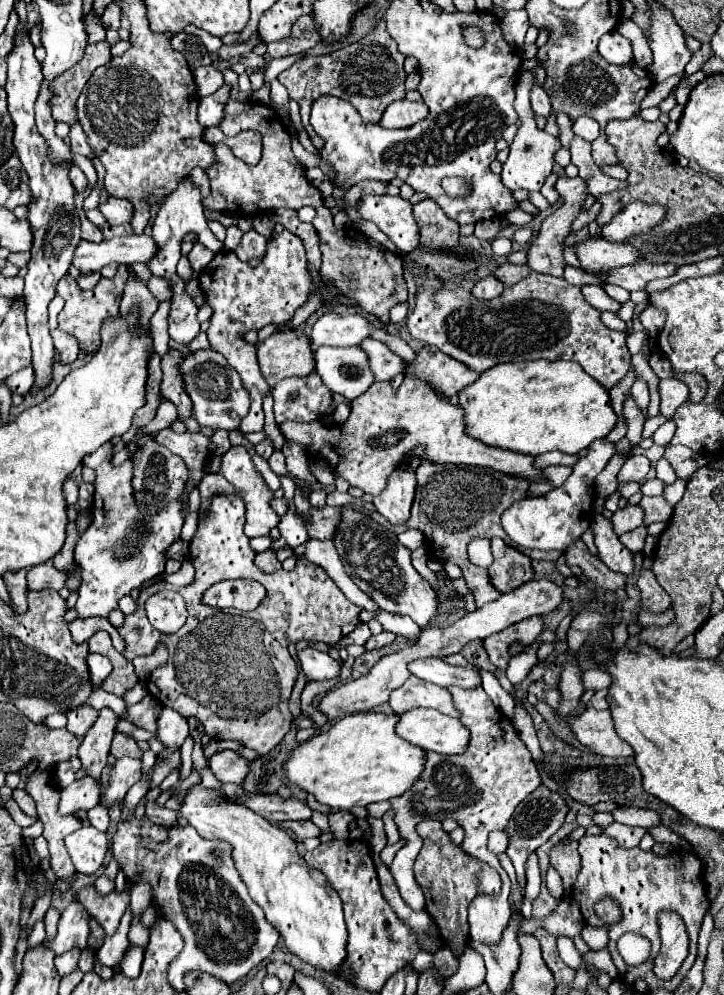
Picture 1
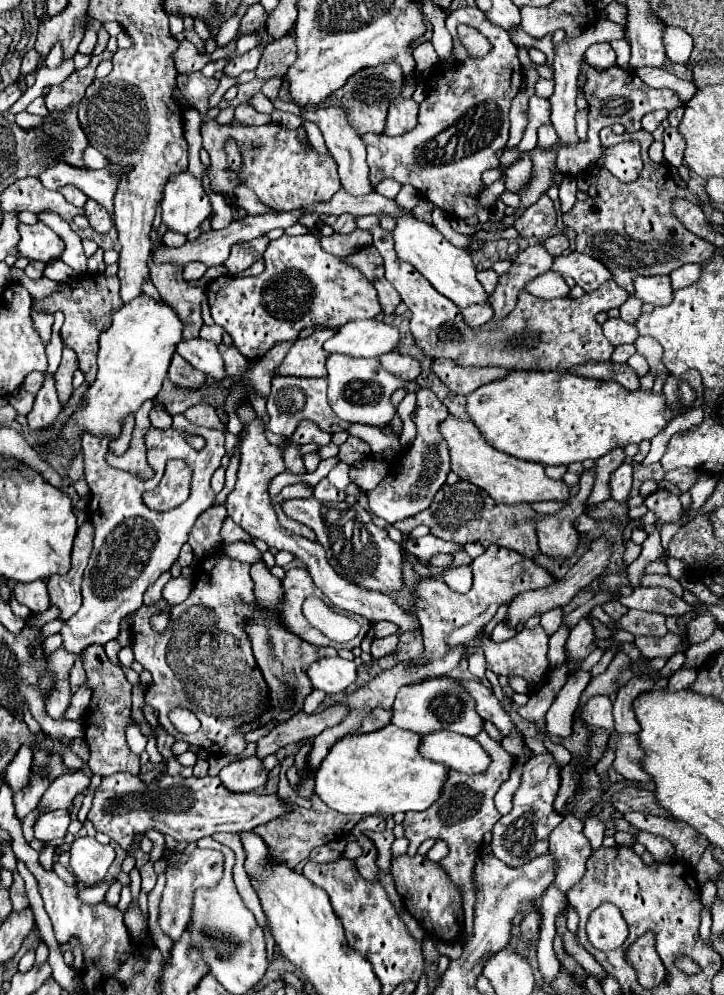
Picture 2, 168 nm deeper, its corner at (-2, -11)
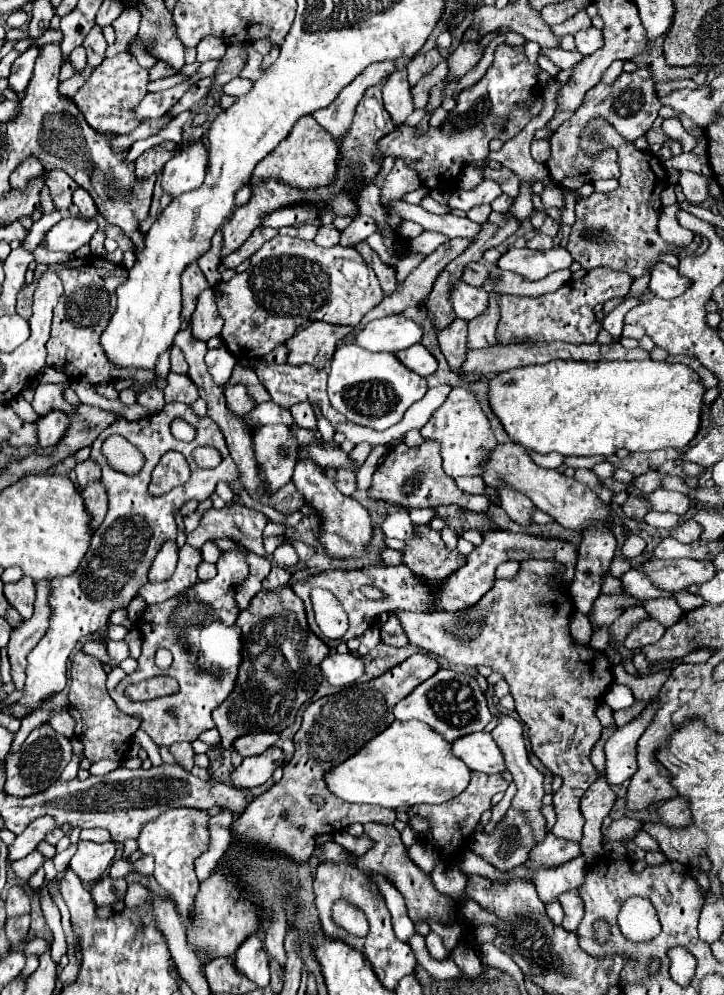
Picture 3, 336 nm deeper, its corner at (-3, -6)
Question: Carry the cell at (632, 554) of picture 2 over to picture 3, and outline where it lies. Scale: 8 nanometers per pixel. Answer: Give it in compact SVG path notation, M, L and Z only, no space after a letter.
M614 558L612 566L610 566L610 574L618 580L622 580L622 576L630 570L630 562L626 558Z

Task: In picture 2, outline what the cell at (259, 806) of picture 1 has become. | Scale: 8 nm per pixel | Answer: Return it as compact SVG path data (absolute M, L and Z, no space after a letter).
M113 773L103 777L101 785L95 791L93 807L89 811L89 819L95 829L109 835L117 841L126 852L132 852L136 867L140 868L149 861L140 846L133 849L135 833L145 833L149 827L169 833L177 843L193 843L201 837L215 833L241 833L251 831L259 825L265 825L273 819L287 815L291 807L279 795L255 795L255 793L231 793L223 787L219 777L171 777L165 775L159 783L151 785L141 783L139 777L129 773Z

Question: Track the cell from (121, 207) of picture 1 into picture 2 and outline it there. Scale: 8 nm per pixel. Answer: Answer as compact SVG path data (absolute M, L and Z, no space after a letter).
M93 199L85 203L85 211L91 227L97 233L107 233L109 229L113 229L113 215L109 215L109 211L105 211L105 207L101 207L99 203L93 203Z

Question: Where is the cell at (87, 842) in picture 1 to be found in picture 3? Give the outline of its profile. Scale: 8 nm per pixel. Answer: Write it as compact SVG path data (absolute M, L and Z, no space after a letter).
M78 842L78 852L70 860L70 870L84 884L94 884L106 874L114 858L114 852L116 852L114 842L104 842L104 844Z

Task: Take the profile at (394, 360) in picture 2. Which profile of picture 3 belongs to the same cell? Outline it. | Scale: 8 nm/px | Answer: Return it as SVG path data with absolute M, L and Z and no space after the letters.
M414 344L408 350L400 350L398 360L408 366L412 372L420 374L420 376L430 376L436 372L436 358L422 346L422 344Z

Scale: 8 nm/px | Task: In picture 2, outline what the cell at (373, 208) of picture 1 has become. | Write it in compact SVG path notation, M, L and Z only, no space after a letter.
M403 215L401 219L395 219L395 229L391 231L391 235L395 241L397 257L405 263L411 263L429 283L433 283L439 293L453 299L453 303L461 309L473 303L485 303L485 299L489 299L481 283L477 281L477 271L471 261L471 255L465 249L451 245L435 227L411 215Z

